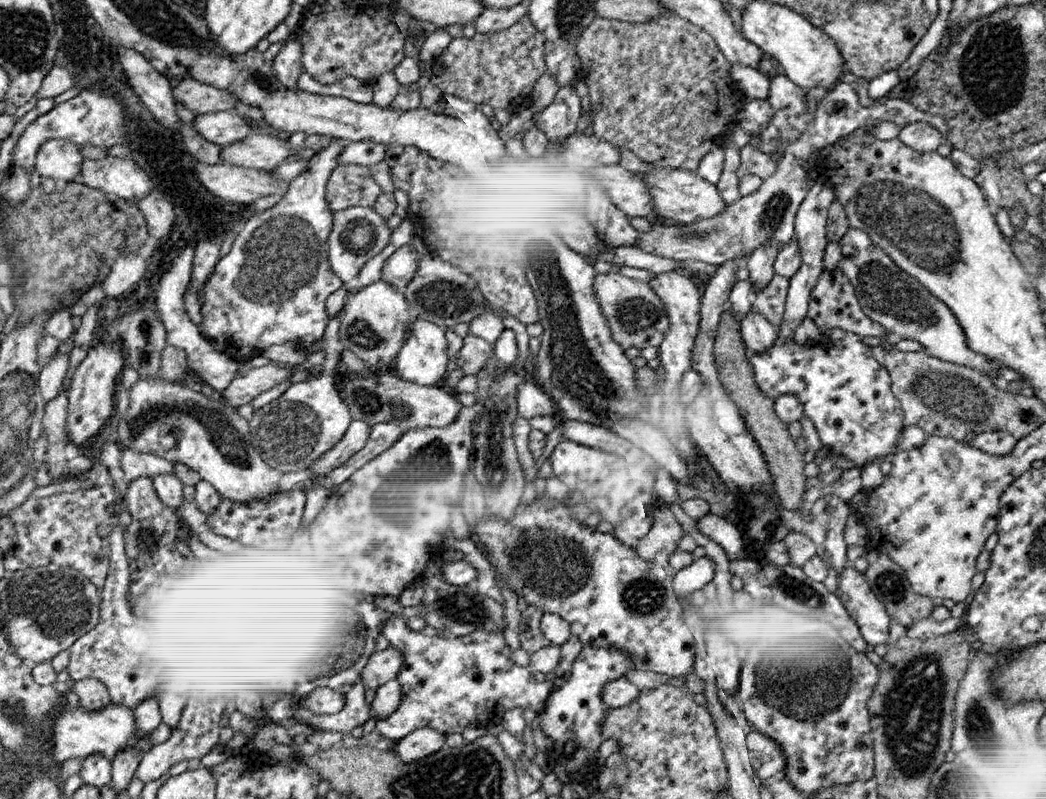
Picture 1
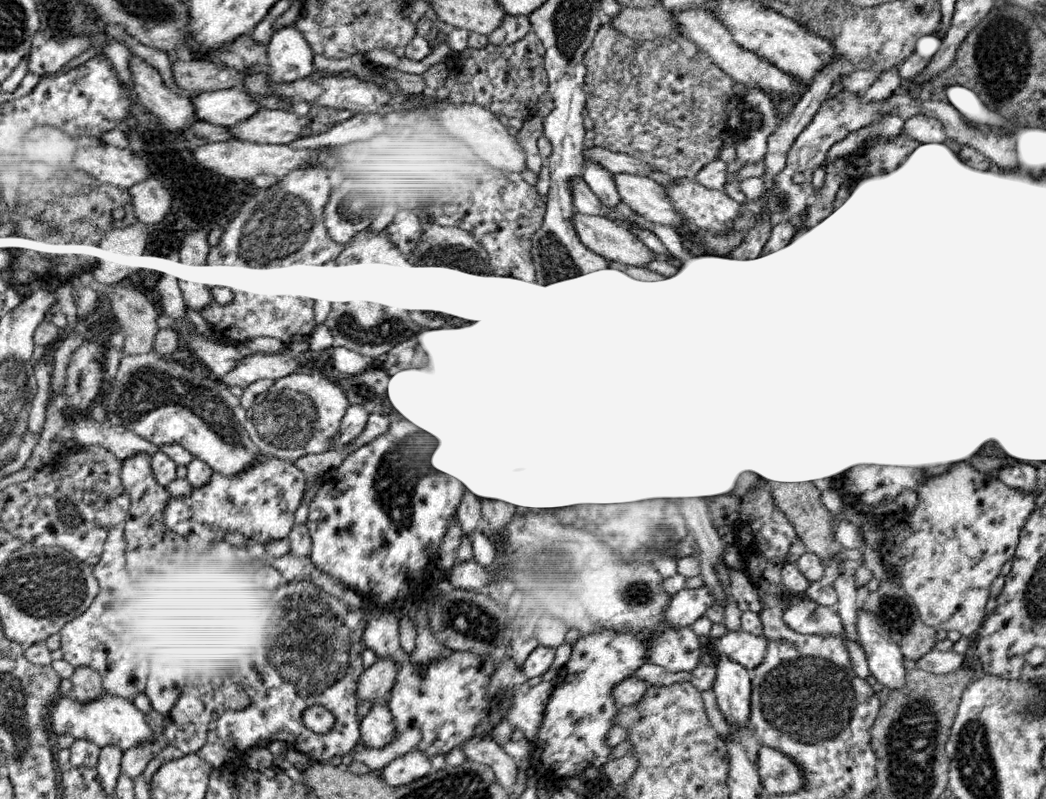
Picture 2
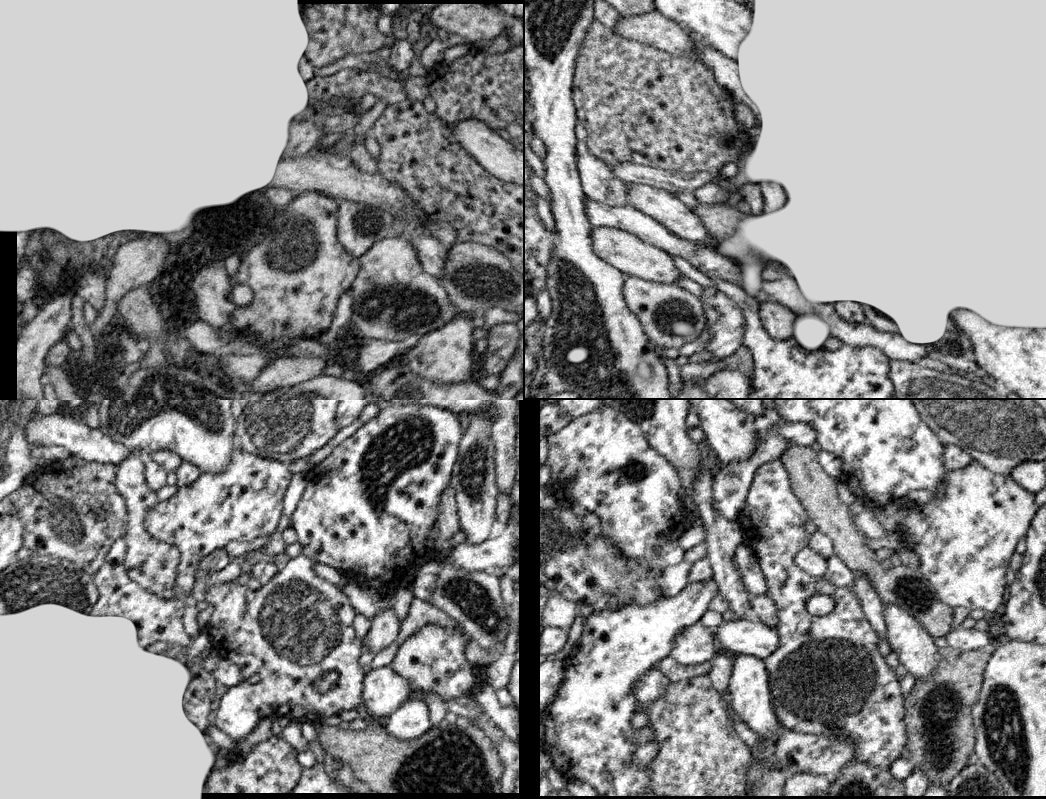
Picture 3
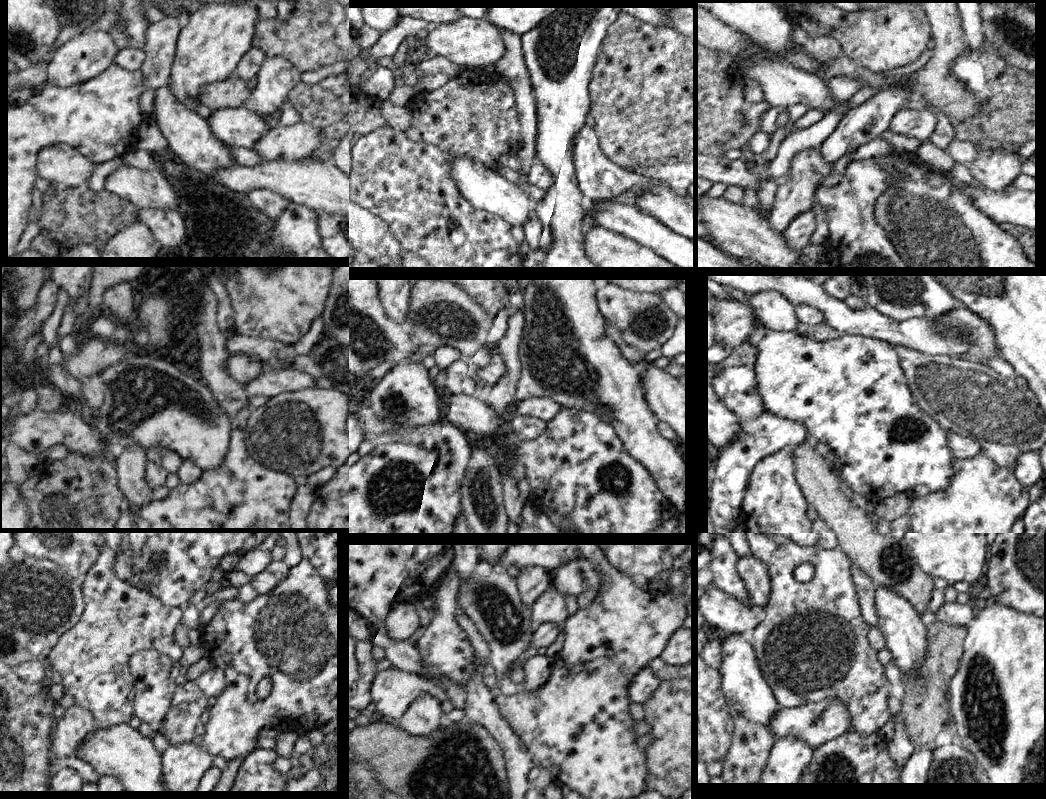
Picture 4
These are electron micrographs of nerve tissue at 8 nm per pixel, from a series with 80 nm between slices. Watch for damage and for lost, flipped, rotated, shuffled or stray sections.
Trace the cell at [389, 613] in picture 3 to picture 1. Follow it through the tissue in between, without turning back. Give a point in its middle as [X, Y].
[385, 665]

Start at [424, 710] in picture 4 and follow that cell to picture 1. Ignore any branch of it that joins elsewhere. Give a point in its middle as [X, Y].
[423, 743]

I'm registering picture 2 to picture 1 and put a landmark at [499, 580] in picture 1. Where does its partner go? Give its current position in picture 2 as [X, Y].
[492, 582]

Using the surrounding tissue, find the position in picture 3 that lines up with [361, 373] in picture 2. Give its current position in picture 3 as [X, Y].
[382, 366]

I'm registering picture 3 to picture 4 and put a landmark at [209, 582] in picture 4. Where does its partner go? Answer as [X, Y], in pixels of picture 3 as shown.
[217, 575]

